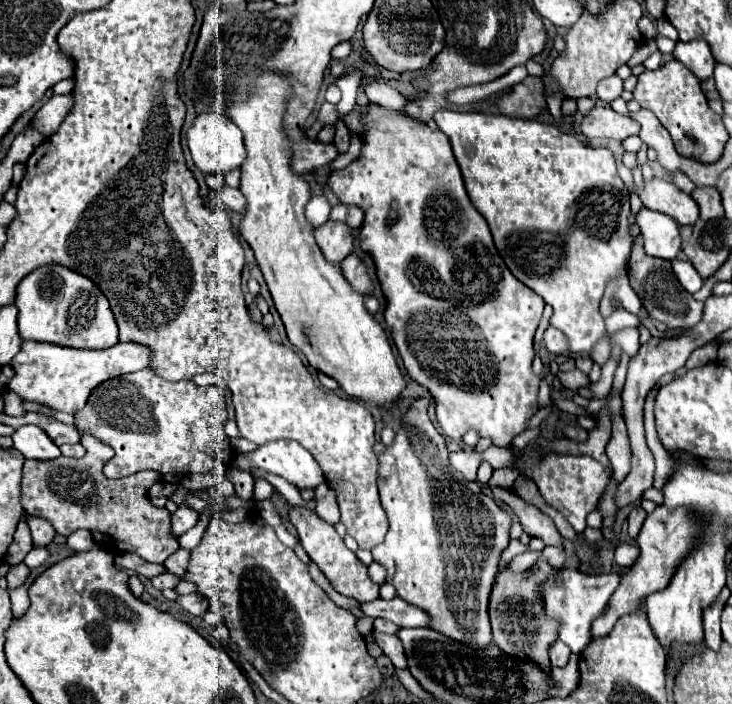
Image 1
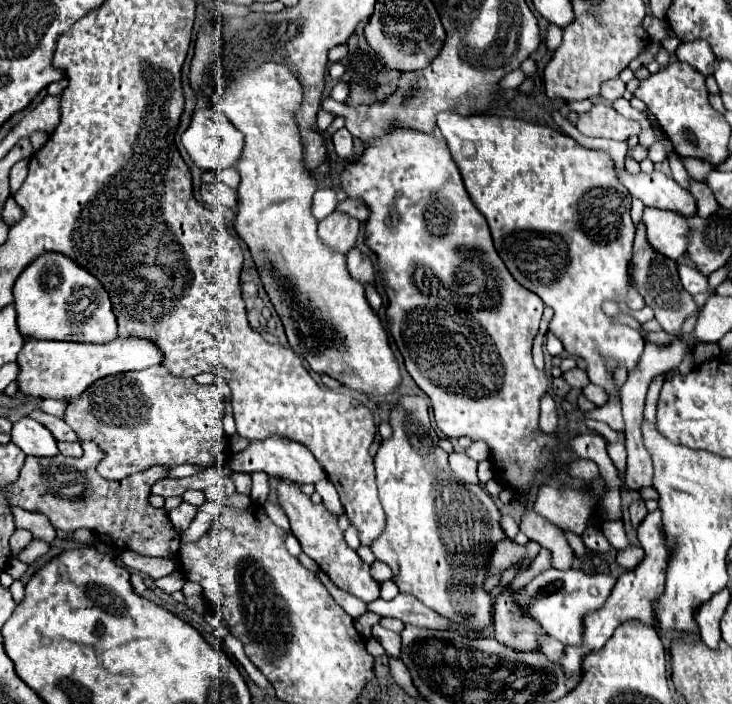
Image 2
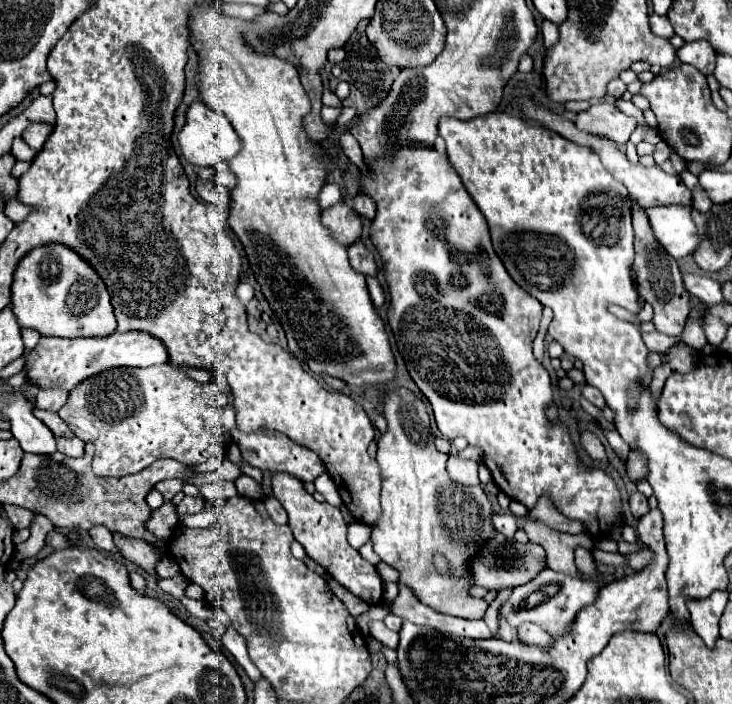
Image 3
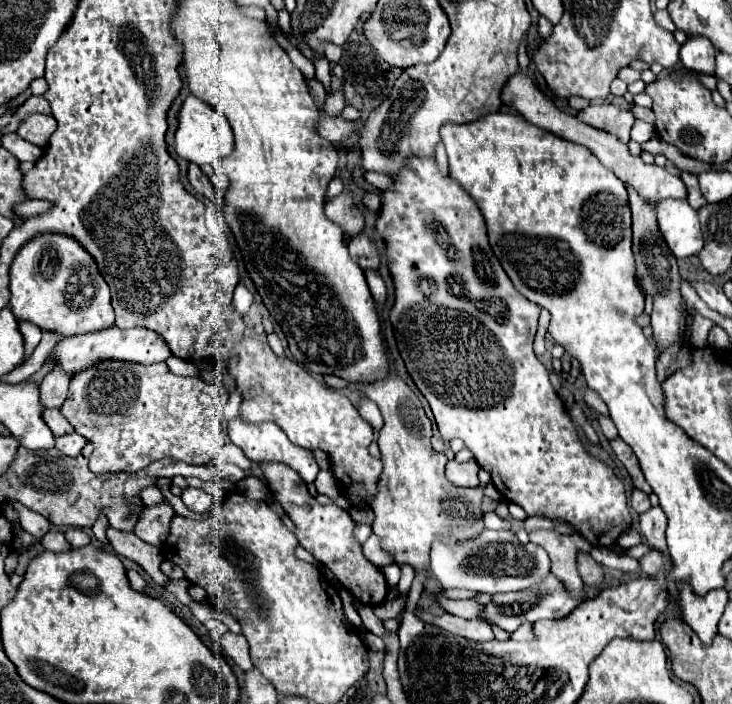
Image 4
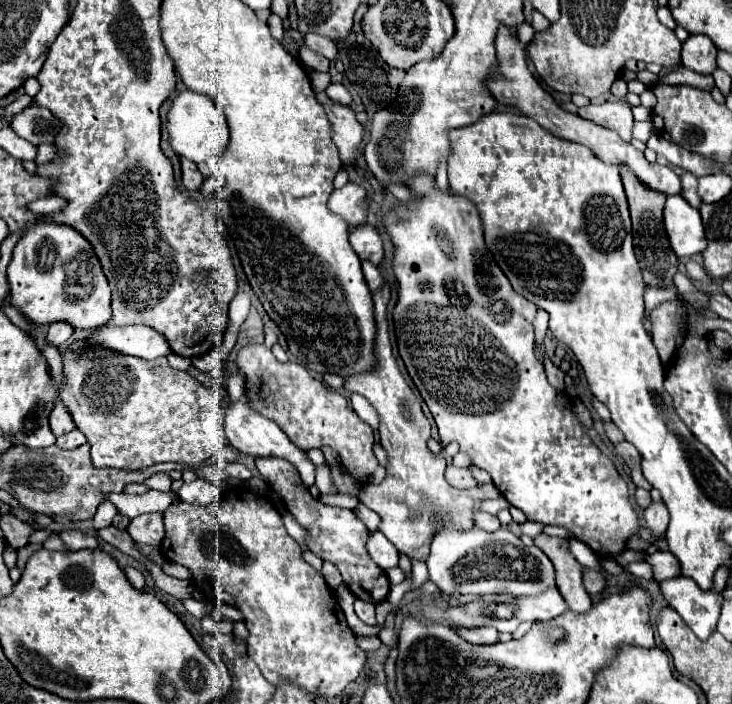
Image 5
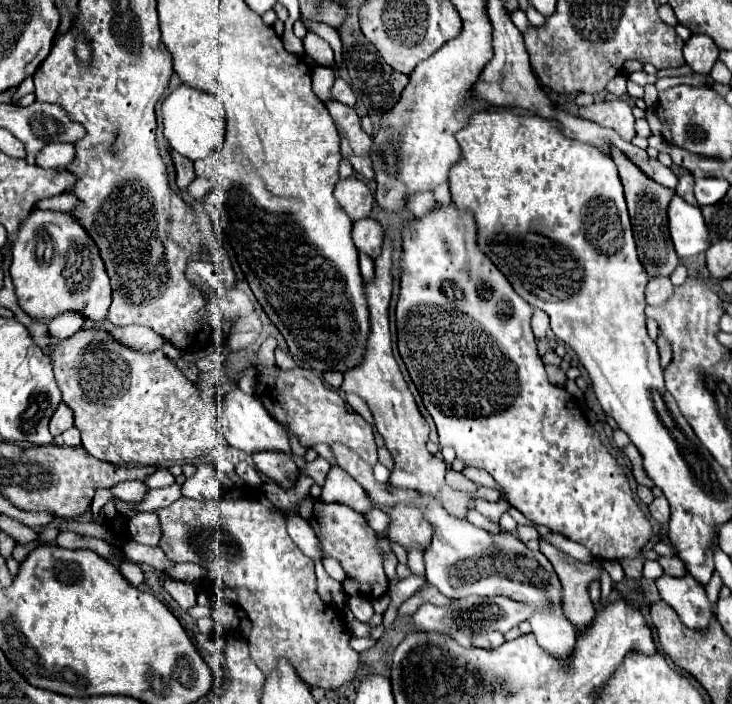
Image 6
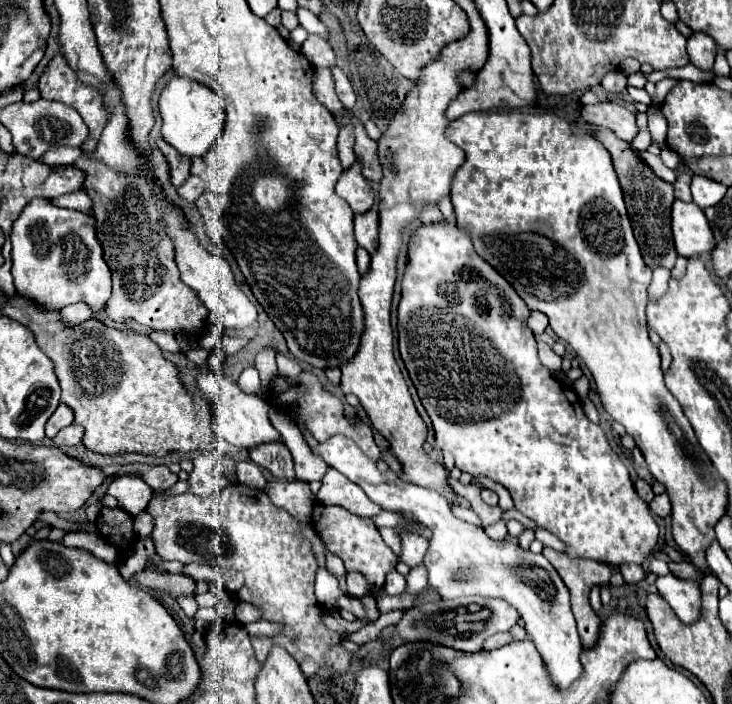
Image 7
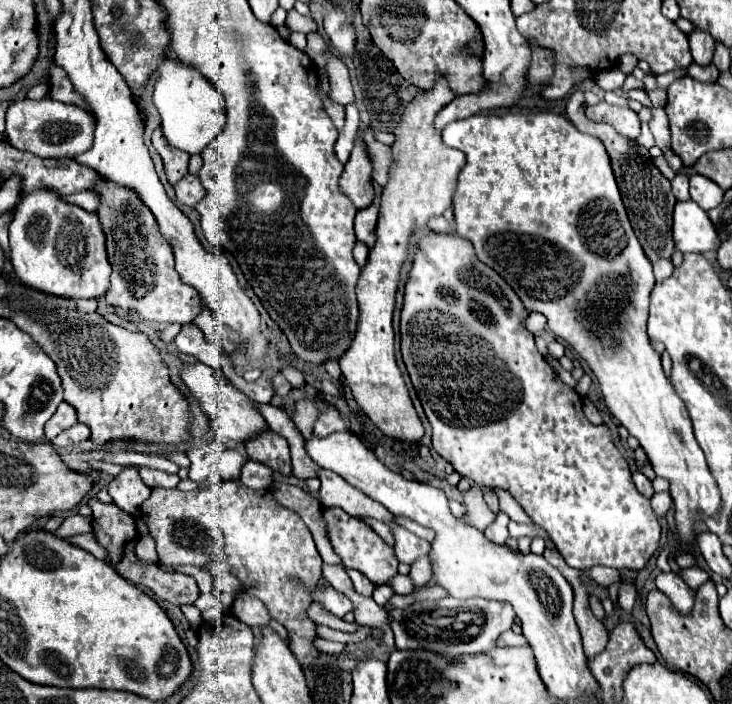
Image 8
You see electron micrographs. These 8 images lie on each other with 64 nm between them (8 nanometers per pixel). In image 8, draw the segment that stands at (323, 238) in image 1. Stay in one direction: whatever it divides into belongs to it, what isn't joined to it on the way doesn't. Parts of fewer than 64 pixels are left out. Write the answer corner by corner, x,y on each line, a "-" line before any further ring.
360,136
356,138
356,146
352,150
352,156
348,160
348,164
344,166
344,172
340,176
340,192
346,194
352,204
362,210
368,208
374,200
374,188
372,188
372,164
366,156
366,148
364,142
360,140

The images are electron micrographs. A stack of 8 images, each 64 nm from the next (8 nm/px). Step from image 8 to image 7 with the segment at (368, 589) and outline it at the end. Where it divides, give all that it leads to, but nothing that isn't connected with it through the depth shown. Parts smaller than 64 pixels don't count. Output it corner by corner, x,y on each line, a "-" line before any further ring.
348,572
346,574
346,590
350,592
350,596
356,596
356,598
362,598
364,594
368,594
368,586
366,586
366,580
362,574
358,572

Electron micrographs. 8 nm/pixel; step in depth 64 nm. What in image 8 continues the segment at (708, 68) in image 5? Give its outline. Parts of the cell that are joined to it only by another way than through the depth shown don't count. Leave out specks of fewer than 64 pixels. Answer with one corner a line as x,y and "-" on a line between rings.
694,30
694,32
688,36
688,40
690,40
690,52
692,52
694,62
700,64
700,66
712,64
716,40
714,40
708,32
702,32
702,30

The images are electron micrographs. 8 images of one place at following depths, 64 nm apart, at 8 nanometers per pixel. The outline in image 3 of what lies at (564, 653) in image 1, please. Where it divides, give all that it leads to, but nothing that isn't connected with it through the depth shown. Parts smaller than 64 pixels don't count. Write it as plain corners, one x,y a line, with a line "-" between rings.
522,624
518,628
518,634
520,634
522,642
530,642
536,646
548,646
552,642
552,638
542,628
538,628
536,624

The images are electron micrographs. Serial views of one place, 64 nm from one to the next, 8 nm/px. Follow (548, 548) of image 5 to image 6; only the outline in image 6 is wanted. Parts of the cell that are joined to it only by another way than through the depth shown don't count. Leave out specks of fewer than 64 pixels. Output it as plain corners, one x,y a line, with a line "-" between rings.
540,540
540,552
552,562
560,578
566,618
574,624
576,630
584,630
596,614
588,594
588,584
600,578
600,568
574,560
572,556
564,554
546,540

